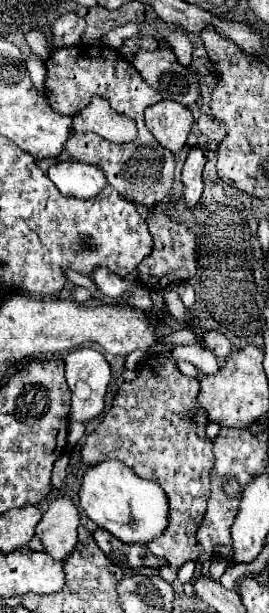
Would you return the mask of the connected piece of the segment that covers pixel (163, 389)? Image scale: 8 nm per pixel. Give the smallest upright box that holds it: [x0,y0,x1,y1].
[81,348,213,568]

